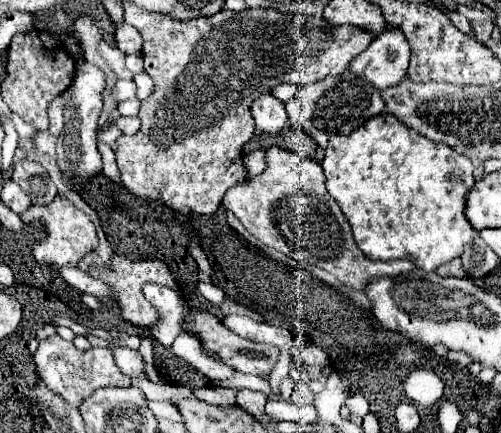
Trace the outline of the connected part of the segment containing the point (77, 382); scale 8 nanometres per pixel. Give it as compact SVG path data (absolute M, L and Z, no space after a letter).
M53 334L45 340L39 342L39 350L33 356L33 362L37 366L37 376L51 388L55 390L61 398L65 398L69 404L79 406L89 392L101 386L129 386L131 378L125 376L113 360L113 350L111 348L91 348L91 350L77 350L73 342L63 340L61 336Z

